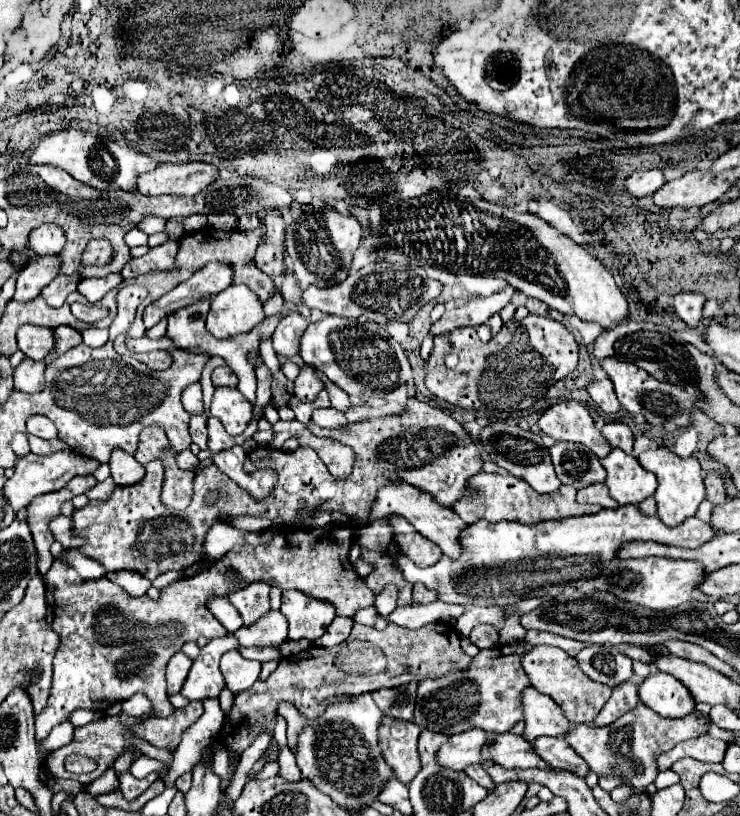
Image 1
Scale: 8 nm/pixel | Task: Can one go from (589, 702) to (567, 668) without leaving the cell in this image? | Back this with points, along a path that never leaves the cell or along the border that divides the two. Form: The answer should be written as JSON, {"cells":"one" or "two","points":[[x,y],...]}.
{"cells":"one","points":[[577,687]]}

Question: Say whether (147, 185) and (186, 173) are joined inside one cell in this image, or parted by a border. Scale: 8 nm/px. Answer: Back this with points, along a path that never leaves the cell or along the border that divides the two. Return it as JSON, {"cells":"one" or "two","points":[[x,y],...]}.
{"cells":"one","points":[[161,180]]}

